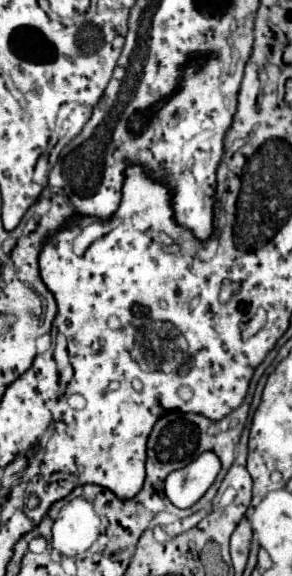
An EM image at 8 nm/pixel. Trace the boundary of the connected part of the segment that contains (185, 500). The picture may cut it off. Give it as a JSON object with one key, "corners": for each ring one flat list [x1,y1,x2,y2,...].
{"corners":[[204,452,190,466,170,472,166,478,166,496,178,508,190,508,212,486,220,472,220,460,214,452]]}

